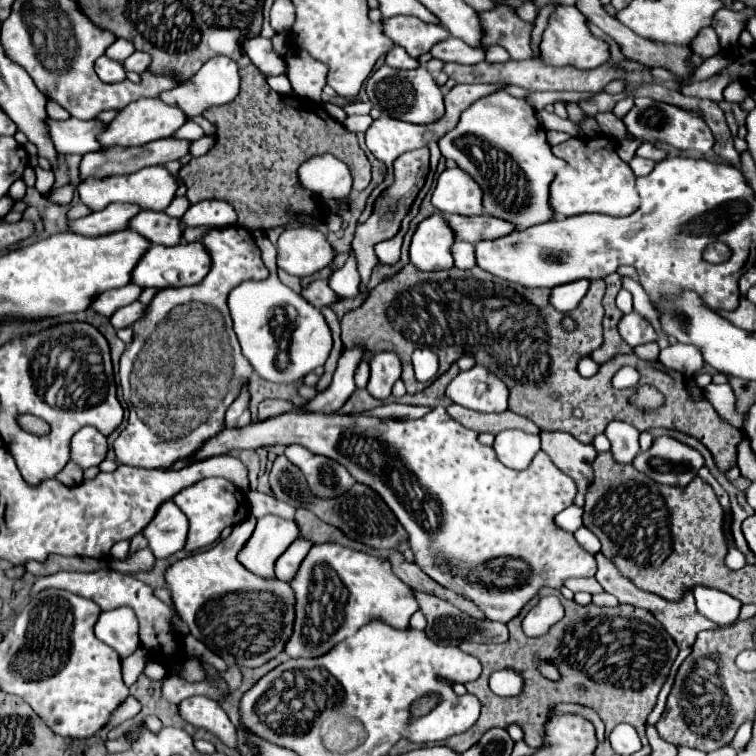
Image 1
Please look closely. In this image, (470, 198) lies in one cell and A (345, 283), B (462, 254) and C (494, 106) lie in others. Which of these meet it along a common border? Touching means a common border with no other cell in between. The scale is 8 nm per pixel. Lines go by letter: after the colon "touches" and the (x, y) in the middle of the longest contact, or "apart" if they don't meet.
A: apart
B: apart
C: touches (477, 183)

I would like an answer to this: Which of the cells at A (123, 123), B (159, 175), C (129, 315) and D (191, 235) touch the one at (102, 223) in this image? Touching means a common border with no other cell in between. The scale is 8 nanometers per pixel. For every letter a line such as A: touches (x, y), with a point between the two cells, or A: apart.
A: apart
B: touches (118, 202)
C: apart
D: apart

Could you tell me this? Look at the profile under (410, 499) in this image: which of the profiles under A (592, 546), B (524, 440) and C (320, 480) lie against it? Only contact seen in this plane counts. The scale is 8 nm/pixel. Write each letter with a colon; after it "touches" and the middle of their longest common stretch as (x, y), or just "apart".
A: touches (582, 545)
B: touches (512, 467)
C: touches (325, 457)

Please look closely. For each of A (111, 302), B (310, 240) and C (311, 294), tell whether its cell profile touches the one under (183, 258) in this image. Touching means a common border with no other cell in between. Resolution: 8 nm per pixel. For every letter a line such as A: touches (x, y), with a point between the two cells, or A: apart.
A: touches (137, 284)
B: apart
C: apart

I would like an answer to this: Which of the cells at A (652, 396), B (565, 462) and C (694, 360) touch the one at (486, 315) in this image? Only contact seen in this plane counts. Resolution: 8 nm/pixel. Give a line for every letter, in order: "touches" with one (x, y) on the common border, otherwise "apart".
A: touches (648, 410)
B: touches (567, 433)
C: touches (672, 369)

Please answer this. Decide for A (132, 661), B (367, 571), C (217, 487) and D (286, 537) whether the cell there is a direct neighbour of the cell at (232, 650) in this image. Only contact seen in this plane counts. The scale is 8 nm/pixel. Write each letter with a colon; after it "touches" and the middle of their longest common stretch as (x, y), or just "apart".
A: apart
B: touches (294, 615)
C: touches (243, 520)
D: touches (243, 564)

